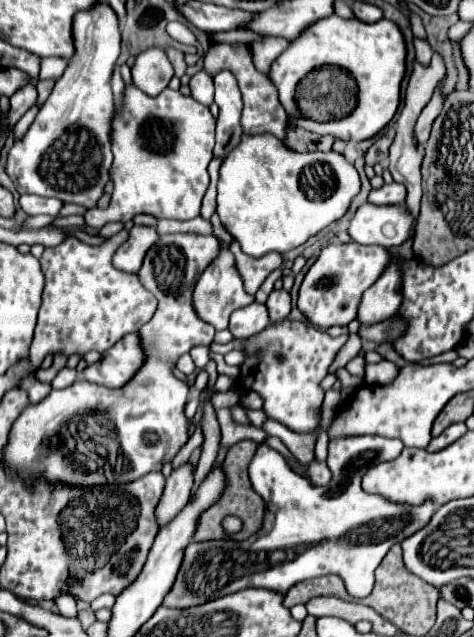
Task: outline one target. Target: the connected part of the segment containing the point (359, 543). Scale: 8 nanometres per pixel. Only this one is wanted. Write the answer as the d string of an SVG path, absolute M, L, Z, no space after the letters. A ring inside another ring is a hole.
M377 435L331 441L326 464L333 479L327 487L313 487L287 465L279 451L261 443L247 469L253 489L265 501L261 529L245 541L213 539L189 543L173 591L165 595L163 605L187 609L247 587L287 593L299 581L329 573L337 573L353 597L367 597L373 591L373 571L385 553L395 543L401 543L425 527L437 511L437 505L431 501L421 507L395 505L361 489L365 471L377 463L395 459L401 455L403 447L405 445L399 439Z

